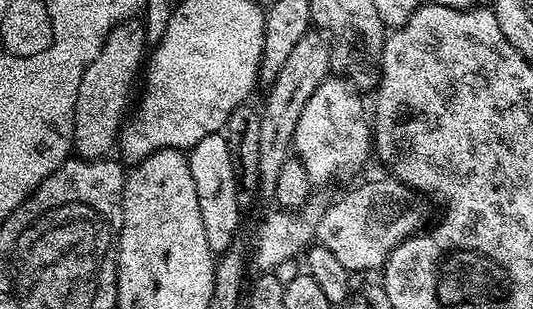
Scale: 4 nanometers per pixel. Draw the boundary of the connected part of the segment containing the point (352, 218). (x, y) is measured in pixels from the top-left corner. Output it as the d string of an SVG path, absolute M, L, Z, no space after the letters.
M367 181L335 201L313 225L318 244L324 245L348 271L379 271L402 241L424 228L423 205L414 189L400 181Z

